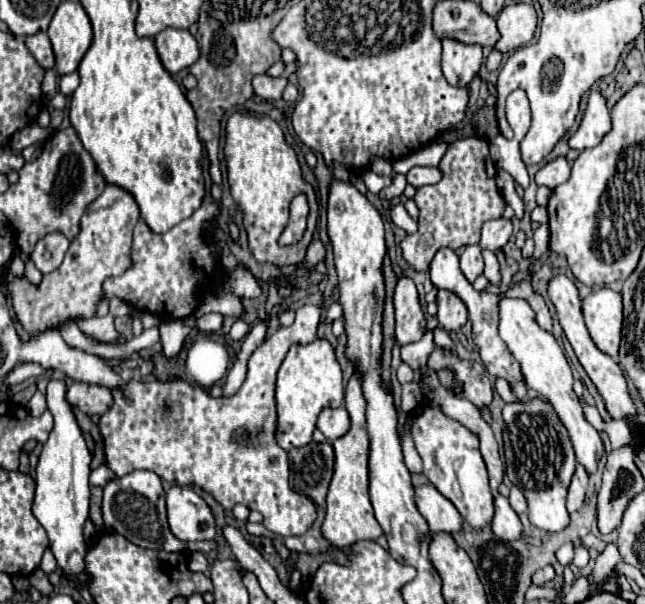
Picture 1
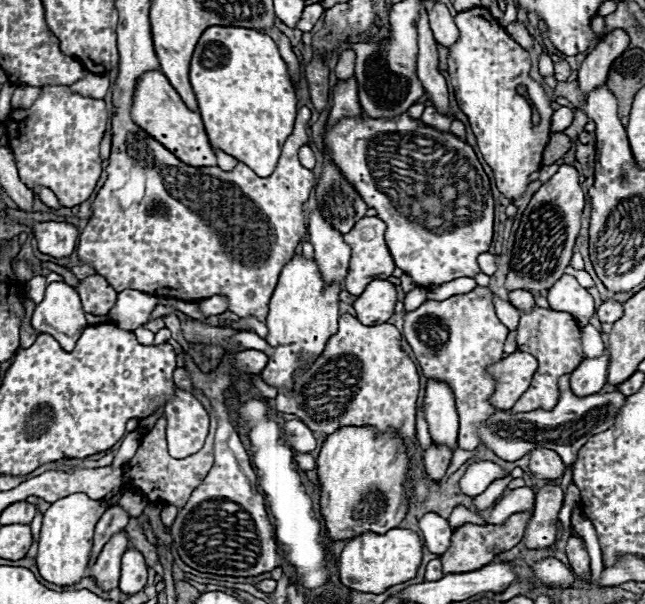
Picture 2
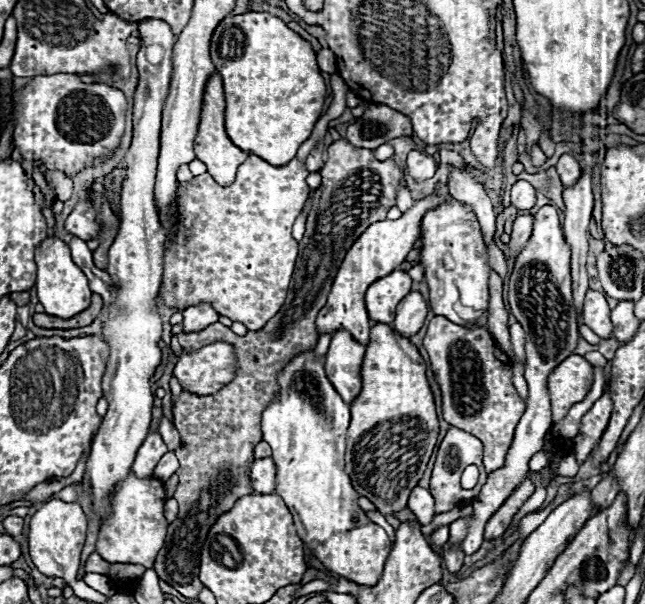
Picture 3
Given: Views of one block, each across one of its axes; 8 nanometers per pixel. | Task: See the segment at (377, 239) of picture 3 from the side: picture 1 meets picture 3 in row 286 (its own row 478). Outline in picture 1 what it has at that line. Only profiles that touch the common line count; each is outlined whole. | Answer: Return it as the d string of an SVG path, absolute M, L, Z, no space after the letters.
M356 372L346 388L346 410L350 414L352 426L348 434L332 442L334 448L334 476L328 488L328 508L322 522L322 536L336 548L350 548L360 540L376 540L382 534L380 524L374 518L374 510L368 496L368 446L370 438L366 434L366 400L360 388L360 374Z

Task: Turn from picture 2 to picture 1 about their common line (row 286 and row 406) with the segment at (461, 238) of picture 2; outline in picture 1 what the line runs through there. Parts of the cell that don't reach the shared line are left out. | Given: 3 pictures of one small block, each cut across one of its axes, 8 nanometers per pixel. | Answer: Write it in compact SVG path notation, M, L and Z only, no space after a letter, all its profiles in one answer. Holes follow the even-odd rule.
M424 406L420 416L410 418L408 422L412 426L412 438L424 462L424 474L428 476L428 480L442 496L446 496L456 506L456 510L474 530L490 526L494 516L494 500L488 486L486 464L480 456L478 438L460 422L444 416L440 408L434 406ZM454 480L458 482L458 486L454 484Z

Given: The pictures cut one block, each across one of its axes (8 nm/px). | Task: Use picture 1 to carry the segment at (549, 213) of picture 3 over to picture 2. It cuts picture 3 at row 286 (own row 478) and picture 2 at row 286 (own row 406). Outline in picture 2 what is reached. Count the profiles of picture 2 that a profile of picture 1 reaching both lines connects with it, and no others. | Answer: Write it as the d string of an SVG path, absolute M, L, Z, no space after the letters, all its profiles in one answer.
M562 164L558 172L540 186L524 210L516 232L510 270L504 282L506 290L526 290L532 294L550 290L562 276L574 254L574 244L580 232L580 216L584 210L584 194L580 190L578 172L570 164Z

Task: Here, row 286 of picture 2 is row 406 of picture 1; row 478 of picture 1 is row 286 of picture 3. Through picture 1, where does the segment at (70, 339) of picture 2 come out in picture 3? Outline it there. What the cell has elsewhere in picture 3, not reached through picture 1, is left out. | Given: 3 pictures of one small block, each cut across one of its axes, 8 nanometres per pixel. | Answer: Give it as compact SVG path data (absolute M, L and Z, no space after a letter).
M48 236L38 248L36 248L36 264L38 264L38 280L36 290L42 306L46 308L46 314L58 316L58 318L72 318L80 312L84 312L90 306L90 294L88 278L84 272L72 262L70 248L60 238Z

